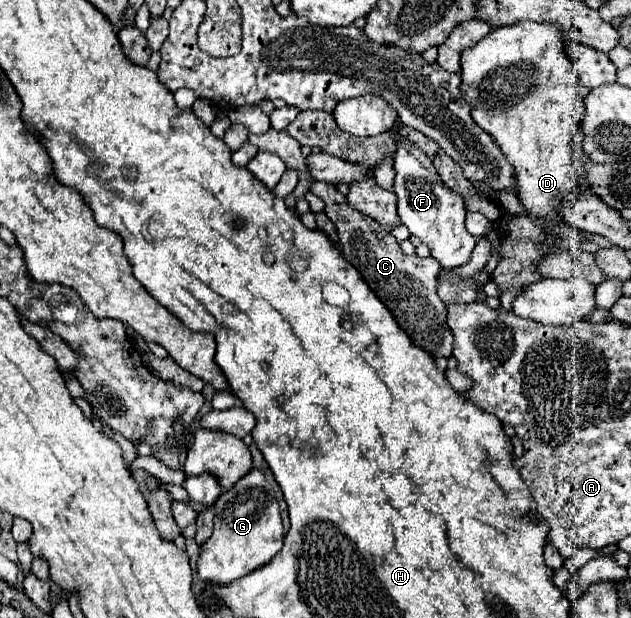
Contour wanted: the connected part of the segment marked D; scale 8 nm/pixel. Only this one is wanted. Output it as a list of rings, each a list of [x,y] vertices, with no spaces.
[[[526,22],[494,28],[474,48],[466,48],[462,52],[460,78],[460,92],[472,108],[470,114],[474,122],[494,138],[494,142],[514,168],[518,200],[524,206],[524,212],[536,220],[544,220],[544,234],[552,236],[550,232],[556,230],[558,224],[564,220],[560,214],[562,200],[574,196],[574,186],[578,184],[572,164],[572,136],[584,116],[582,98],[576,94],[576,72],[566,56],[566,44],[562,42],[558,26]]]

